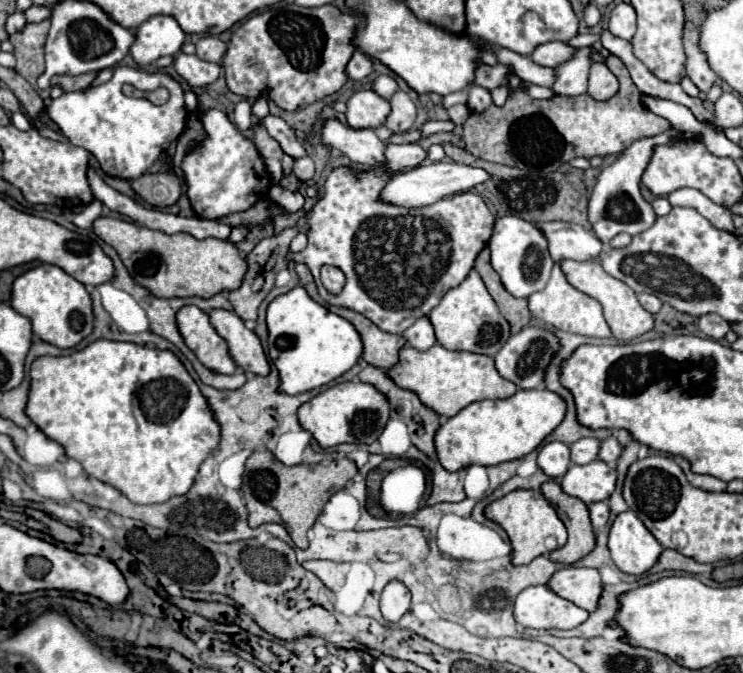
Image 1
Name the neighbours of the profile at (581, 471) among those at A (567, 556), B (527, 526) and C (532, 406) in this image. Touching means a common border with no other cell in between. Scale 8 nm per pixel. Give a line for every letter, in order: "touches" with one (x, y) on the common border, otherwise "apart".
A: touches (570, 494)
B: apart
C: apart

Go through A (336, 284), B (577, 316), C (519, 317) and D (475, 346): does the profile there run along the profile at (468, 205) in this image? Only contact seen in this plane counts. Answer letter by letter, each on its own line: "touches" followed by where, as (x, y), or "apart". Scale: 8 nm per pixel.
A: touches (322, 283)
B: apart
C: touches (476, 256)
D: touches (449, 290)

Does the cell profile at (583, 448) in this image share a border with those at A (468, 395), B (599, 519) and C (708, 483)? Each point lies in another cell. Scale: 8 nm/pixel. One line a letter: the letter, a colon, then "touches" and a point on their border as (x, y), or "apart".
A: apart
B: apart
C: apart

